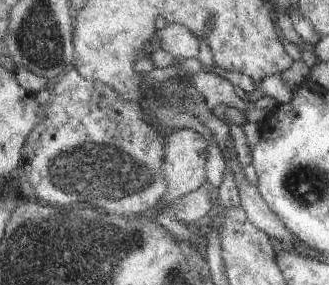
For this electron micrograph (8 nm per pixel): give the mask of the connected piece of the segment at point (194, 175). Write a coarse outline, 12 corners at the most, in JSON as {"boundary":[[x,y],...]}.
{"boundary":[[187,128],[170,131],[157,212],[208,183],[210,145]]}

